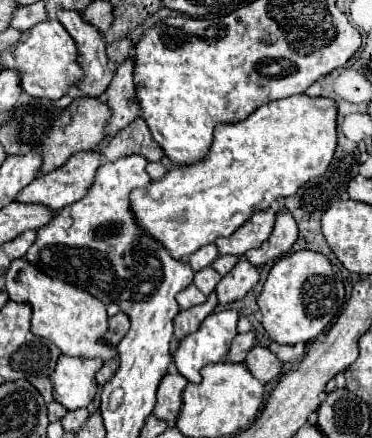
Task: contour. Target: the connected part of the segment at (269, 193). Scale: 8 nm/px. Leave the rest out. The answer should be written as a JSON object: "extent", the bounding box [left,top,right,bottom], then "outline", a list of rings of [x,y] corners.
{"extent":[130,94,338,260],"outline":[[[298,94],[268,102],[242,122],[216,126],[214,142],[202,162],[196,162],[194,166],[176,166],[166,174],[166,178],[130,194],[138,224],[144,226],[150,236],[160,240],[160,244],[166,246],[178,260],[186,260],[198,248],[216,242],[216,238],[232,236],[244,222],[248,222],[248,218],[252,218],[252,214],[270,208],[270,204],[278,198],[296,194],[300,186],[328,170],[338,144],[336,118],[338,106],[332,98],[312,98],[308,94]]]}

